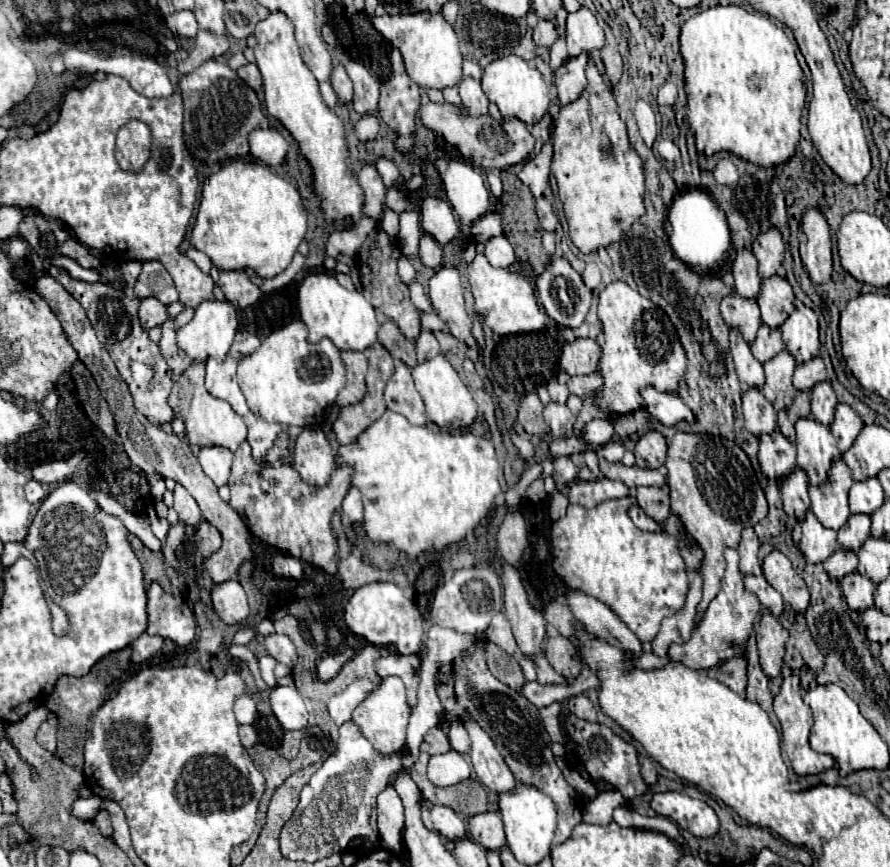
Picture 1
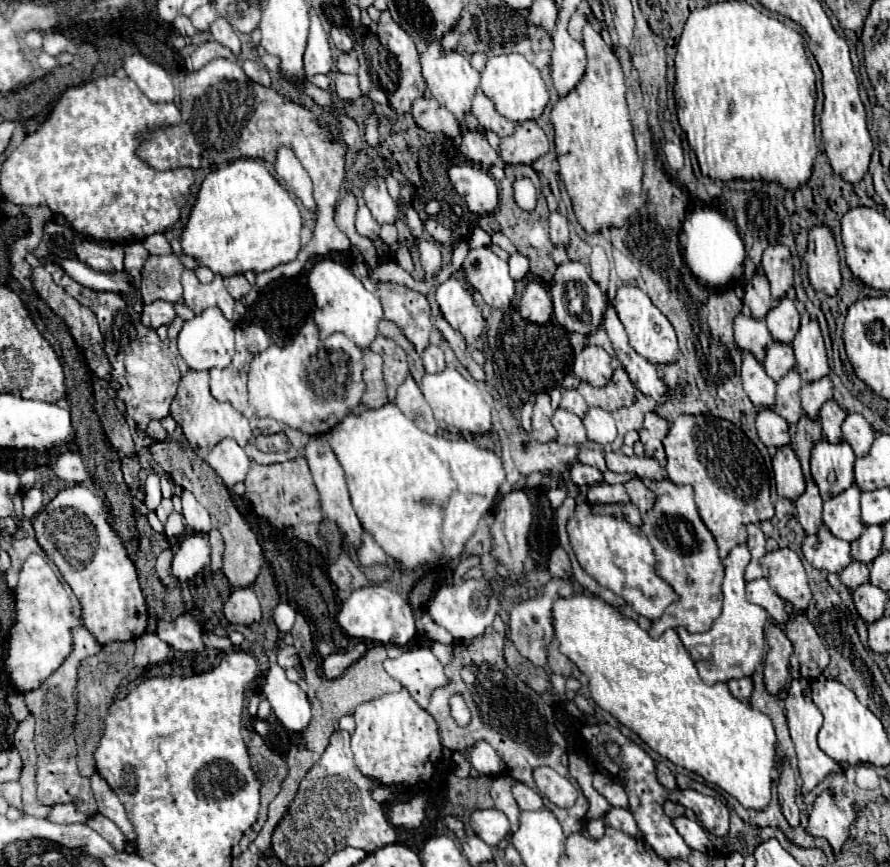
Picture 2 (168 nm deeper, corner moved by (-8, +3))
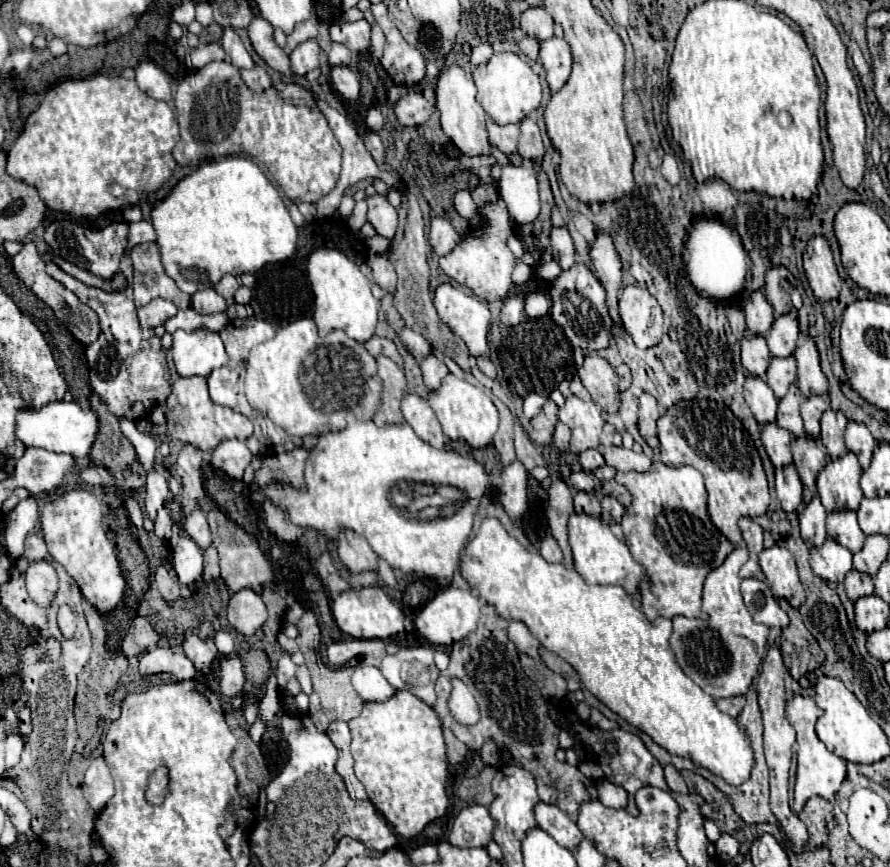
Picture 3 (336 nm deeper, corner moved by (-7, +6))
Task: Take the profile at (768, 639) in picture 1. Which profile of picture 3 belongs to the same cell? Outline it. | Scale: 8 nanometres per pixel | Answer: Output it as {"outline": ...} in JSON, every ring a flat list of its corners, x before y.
{"outline":[[770,644,768,654,762,662,762,670,758,676,758,688,756,688,760,710,762,710,762,720,764,720,764,754,766,754,766,762,770,768,770,808,772,808,772,814,778,818,780,826,784,828,786,836,792,840,792,844,804,846,804,842,808,840,808,832,806,832,804,824,800,822,800,818,796,816,796,812,790,810,790,798,788,798,788,788,790,788,788,772,790,772,790,764,792,764,792,746,796,742,796,734,784,714,784,702,786,702,784,672,786,672,786,666,782,662,782,652,776,644]]}

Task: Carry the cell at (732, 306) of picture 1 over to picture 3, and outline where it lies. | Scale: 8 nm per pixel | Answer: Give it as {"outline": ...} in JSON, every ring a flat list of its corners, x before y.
{"outline":[[754,334,750,338,742,338,740,346,742,346,742,366,754,376,764,376,770,364,770,352,764,336]]}

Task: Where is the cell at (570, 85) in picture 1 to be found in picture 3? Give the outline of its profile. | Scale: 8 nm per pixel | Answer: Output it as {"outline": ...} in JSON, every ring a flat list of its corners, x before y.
{"outline":[[552,36,540,44,540,58,546,70,546,80,552,92,560,90,572,70,572,50,564,38]]}

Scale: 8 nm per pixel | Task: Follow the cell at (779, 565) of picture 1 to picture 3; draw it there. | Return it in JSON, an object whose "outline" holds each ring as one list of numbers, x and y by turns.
{"outline":[[766,548,758,554,758,562,776,598,786,598,794,608,798,608,806,600,806,592,798,578,794,556,786,548]]}

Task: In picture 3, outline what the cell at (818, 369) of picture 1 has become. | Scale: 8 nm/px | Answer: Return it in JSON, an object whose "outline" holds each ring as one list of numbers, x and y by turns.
{"outline":[[826,394,804,398,804,402,800,406,800,414,804,418,804,430,806,430,808,436,820,434,820,416,828,408,830,408,830,398]]}

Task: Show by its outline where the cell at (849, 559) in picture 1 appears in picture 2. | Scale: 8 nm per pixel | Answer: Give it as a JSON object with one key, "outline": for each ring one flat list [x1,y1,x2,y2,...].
{"outline":[[853,561,839,573,839,579,845,587,849,587,849,591,855,591,859,585,869,581,869,567,865,563]]}

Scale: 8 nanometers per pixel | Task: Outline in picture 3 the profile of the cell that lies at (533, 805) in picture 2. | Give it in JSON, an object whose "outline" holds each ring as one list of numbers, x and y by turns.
{"outline":[[538,802,534,806,534,816,538,826,566,848,574,850,574,846,582,840,582,832,578,830,578,826,560,808,552,804]]}

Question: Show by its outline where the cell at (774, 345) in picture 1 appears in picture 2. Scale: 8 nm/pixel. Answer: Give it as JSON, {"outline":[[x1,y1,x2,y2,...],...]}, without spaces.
{"outline":[[773,343,767,349,767,357,765,357,765,373,773,379,779,381,783,379,791,369,795,369,795,357,793,357,793,349,787,345,777,345]]}

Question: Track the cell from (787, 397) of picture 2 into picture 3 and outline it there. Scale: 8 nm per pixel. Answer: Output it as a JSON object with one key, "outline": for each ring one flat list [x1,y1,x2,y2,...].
{"outline":[[796,384,790,386,788,394,784,398,778,400,778,416,776,416,776,424,786,428,788,432,792,432,794,436,804,434,804,426,802,426,802,416,800,416,800,402,802,402,802,394,800,388]]}

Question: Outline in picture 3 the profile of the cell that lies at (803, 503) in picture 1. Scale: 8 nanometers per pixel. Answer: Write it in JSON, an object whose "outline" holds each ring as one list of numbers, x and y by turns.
{"outline":[[816,496,800,512,800,532,802,532,802,538,808,540,812,546,822,546,822,542,826,540,824,520,826,520,826,510,824,510,820,498]]}

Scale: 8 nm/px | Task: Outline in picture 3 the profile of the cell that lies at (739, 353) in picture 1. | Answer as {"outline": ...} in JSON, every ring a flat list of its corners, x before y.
{"outline":[[748,374,746,382,744,382,744,398,750,404,758,424,776,420,778,400,772,394,772,388,768,386,768,382,764,382,764,378]]}

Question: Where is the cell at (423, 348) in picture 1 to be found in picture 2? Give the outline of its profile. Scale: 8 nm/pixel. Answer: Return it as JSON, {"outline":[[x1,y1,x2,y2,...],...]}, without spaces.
{"outline":[[429,345,423,353,423,367,427,373,441,373,445,369,443,351,437,345]]}

